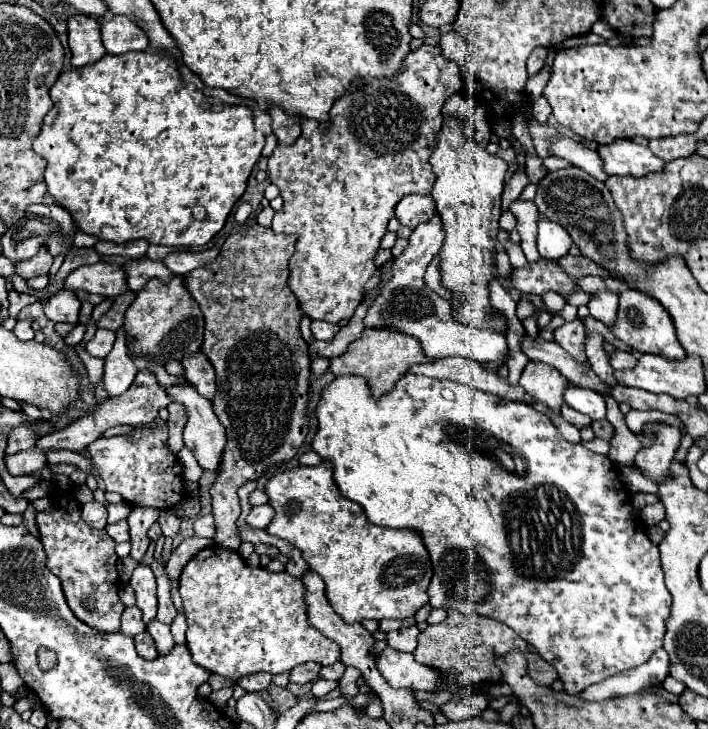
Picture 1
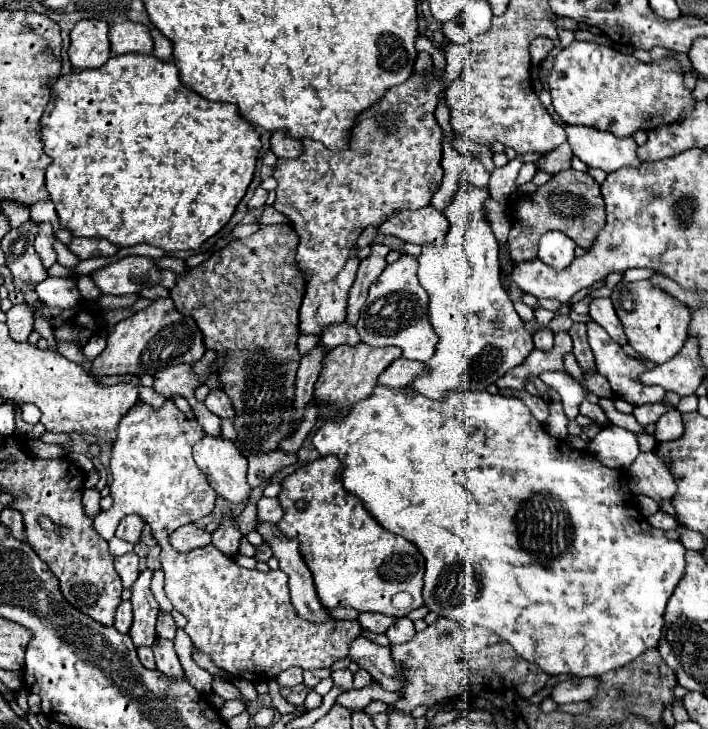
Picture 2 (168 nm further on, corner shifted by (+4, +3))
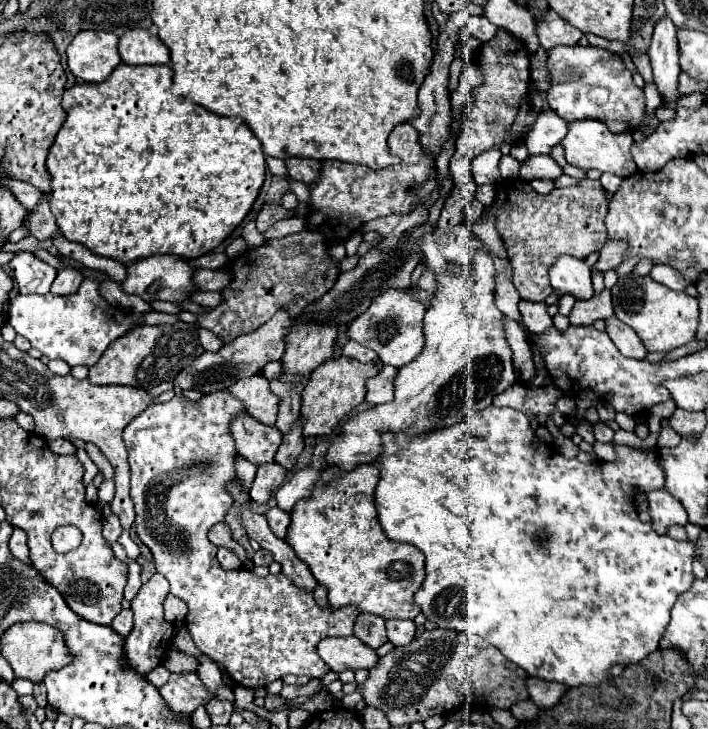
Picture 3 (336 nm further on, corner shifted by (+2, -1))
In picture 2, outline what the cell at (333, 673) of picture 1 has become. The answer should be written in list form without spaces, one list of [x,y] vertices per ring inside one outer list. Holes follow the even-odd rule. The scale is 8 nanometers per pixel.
[[[324,668],[324,670],[306,670],[304,672],[304,684],[308,688],[314,688],[322,678],[330,678],[330,674],[332,674],[332,670],[328,670],[328,668]]]

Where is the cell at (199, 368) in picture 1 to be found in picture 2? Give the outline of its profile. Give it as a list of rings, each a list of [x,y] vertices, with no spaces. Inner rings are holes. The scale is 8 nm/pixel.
[[[210,390],[210,394],[206,396],[206,400],[204,400],[204,406],[212,412],[212,414],[216,414],[216,416],[226,416],[226,418],[232,418],[234,416],[234,410],[232,410],[232,404],[230,404],[230,400],[228,400],[228,396],[224,394],[224,392],[220,392],[220,390]]]

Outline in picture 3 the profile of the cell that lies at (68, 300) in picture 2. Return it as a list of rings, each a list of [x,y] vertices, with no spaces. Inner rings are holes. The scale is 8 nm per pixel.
[[[62,268],[62,270],[58,270],[58,276],[52,282],[52,290],[50,292],[58,294],[58,296],[68,296],[70,292],[78,290],[82,278],[84,276],[80,274],[80,270],[76,270],[76,268]]]

